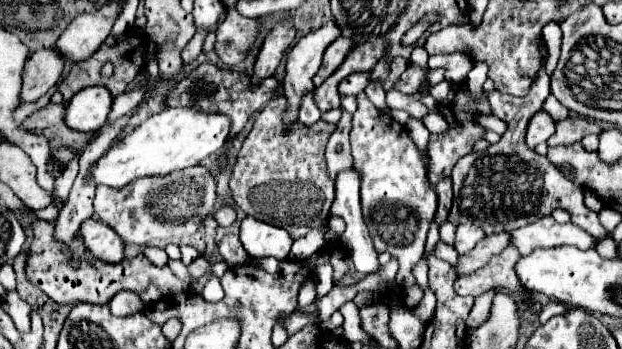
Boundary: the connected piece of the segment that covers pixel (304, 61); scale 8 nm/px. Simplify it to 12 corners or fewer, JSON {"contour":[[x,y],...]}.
{"contour":[[312,30],[288,54],[284,122],[298,118],[322,54],[340,30]]}

